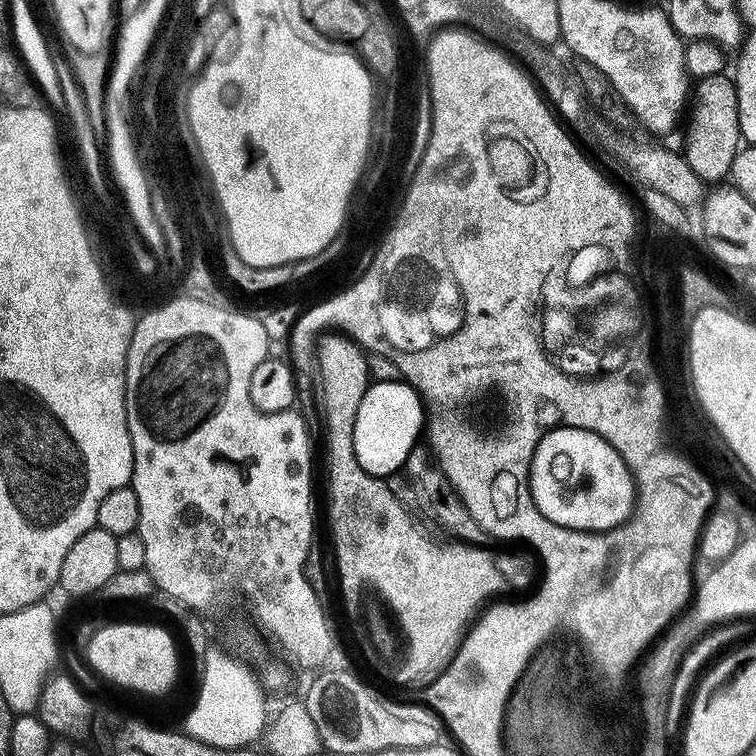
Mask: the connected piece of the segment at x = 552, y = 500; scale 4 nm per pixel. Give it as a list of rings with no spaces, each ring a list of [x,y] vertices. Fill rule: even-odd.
[[[551,427],[533,448],[528,465],[528,484],[534,504],[555,525],[584,531],[608,531],[631,519],[637,499],[635,480],[625,460],[600,435],[580,427]]]

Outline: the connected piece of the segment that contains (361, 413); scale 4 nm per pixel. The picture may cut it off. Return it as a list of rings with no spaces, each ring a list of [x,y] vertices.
[[[403,379],[369,383],[358,406],[358,418],[354,418],[354,454],[362,462],[362,470],[371,476],[388,478],[391,472],[405,467],[407,456],[426,428],[424,407],[420,393]]]

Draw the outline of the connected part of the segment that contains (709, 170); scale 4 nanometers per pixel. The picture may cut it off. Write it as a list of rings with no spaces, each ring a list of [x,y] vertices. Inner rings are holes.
[[[724,72],[697,81],[692,88],[689,114],[686,144],[682,147],[682,154],[704,183],[721,183],[731,175],[734,158],[742,147],[735,81]]]

